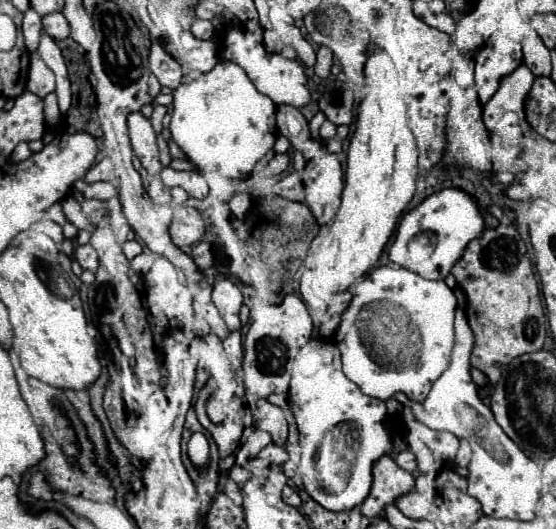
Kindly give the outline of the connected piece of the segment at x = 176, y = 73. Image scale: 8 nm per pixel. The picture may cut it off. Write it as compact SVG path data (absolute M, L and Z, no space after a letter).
M153 39L151 53L149 53L149 67L153 75L159 79L159 83L169 89L177 89L183 81L181 65L165 53L165 49L161 47L161 39Z

